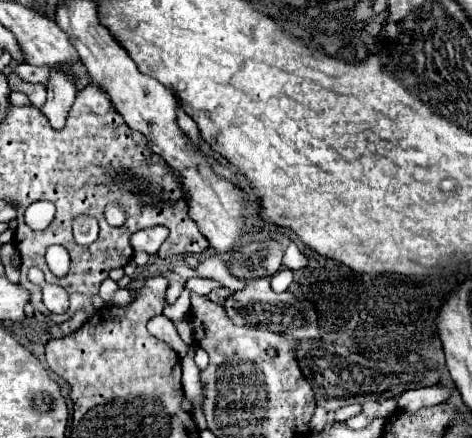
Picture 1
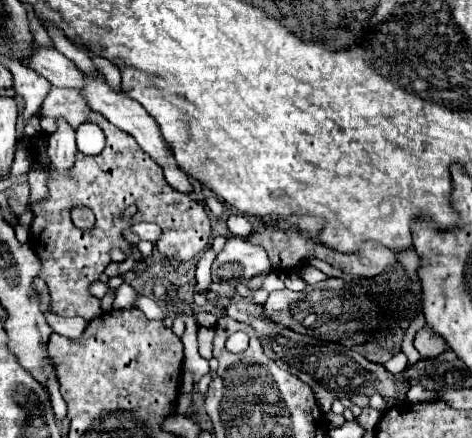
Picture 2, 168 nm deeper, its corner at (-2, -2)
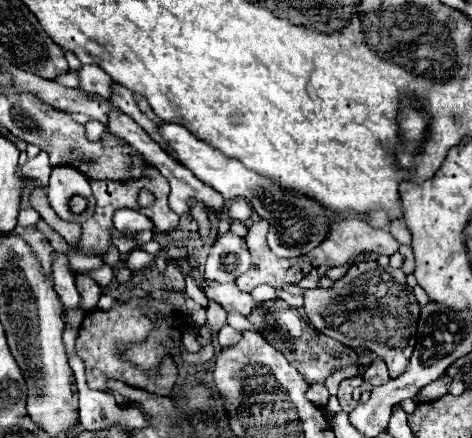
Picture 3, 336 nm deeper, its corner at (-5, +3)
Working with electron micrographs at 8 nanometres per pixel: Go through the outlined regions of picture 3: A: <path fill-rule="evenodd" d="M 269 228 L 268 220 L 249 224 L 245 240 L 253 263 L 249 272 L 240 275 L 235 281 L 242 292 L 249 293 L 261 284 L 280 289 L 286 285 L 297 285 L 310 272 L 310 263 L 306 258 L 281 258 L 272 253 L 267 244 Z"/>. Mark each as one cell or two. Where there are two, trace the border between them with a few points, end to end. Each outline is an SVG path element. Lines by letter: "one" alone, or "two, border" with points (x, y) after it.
A: one

